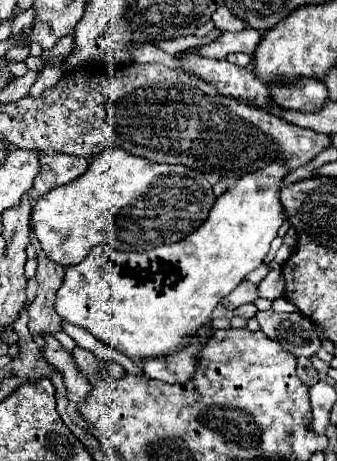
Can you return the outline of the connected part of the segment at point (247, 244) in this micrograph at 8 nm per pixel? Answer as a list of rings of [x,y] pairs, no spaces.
[[[274,163],[240,177],[232,189],[216,199],[206,225],[182,239],[178,245],[162,245],[146,253],[124,253],[112,249],[110,245],[96,245],[82,263],[66,267],[62,287],[56,295],[58,315],[72,325],[84,327],[96,339],[108,343],[112,349],[124,353],[136,363],[152,357],[162,359],[176,351],[184,337],[190,337],[202,325],[212,323],[212,311],[222,297],[230,293],[250,271],[264,263],[270,243],[278,235],[284,219],[280,183],[288,171],[288,167]]]

